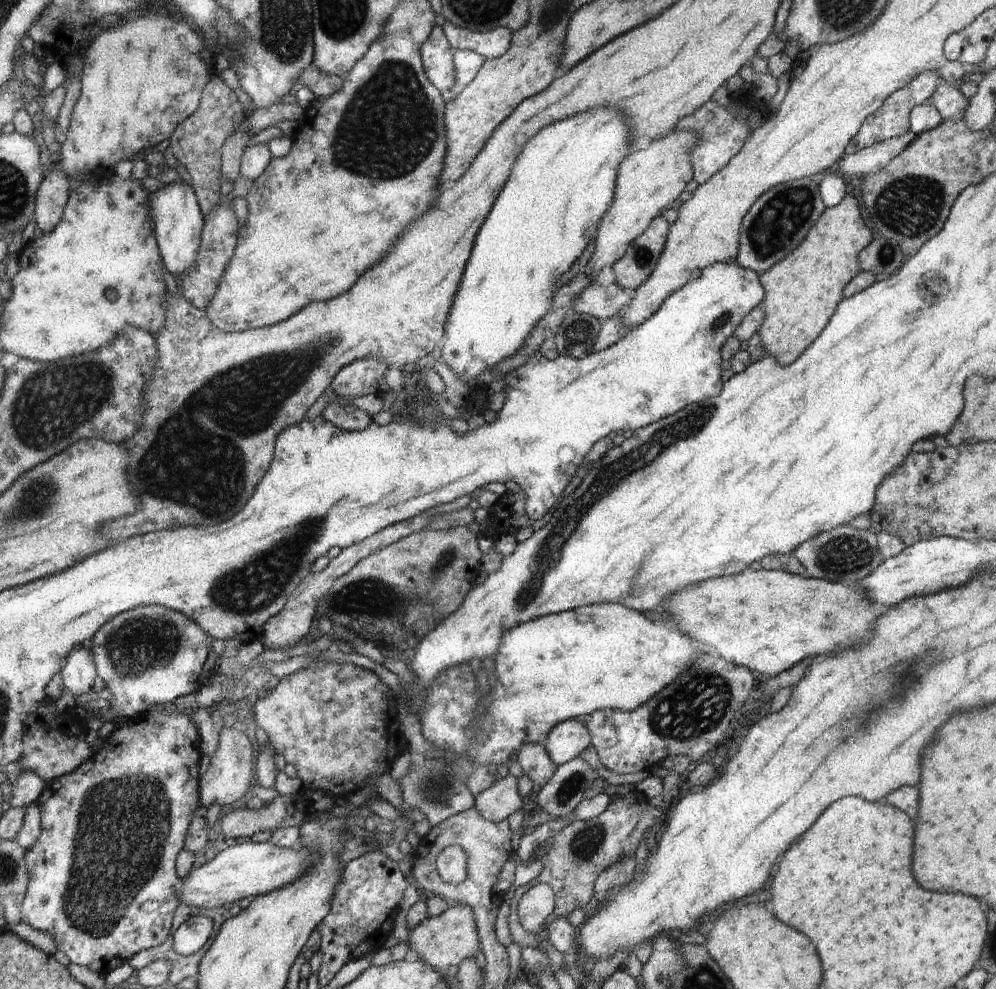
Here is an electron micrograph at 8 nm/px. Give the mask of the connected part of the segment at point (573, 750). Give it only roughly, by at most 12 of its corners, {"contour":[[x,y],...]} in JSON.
{"contour":[[587,721],[558,724],[544,746],[557,767],[591,746]]}

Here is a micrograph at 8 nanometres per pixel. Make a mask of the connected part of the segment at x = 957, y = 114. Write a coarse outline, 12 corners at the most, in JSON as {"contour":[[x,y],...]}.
{"contour":[[941,77],[929,102],[942,121],[963,121],[969,104]]}

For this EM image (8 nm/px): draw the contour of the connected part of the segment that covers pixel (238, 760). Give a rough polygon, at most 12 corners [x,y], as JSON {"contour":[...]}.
{"contour":[[222,730],[217,758],[199,778],[202,807],[250,794],[254,746]]}

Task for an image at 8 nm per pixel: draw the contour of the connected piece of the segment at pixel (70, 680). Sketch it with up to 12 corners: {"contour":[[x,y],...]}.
{"contour":[[86,648],[70,652],[61,669],[65,689],[87,695],[97,677]]}

